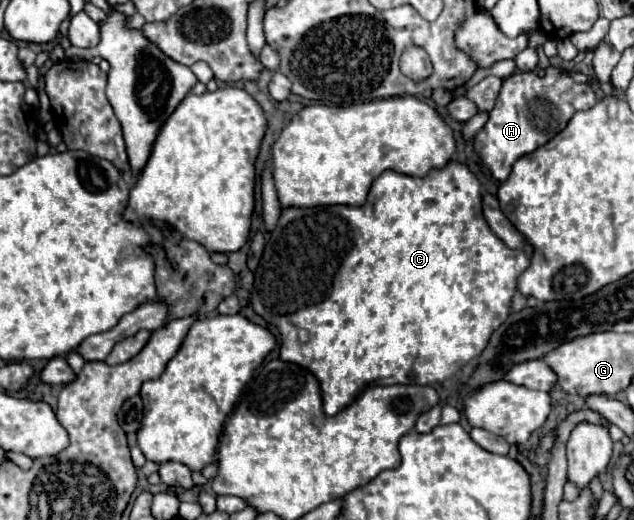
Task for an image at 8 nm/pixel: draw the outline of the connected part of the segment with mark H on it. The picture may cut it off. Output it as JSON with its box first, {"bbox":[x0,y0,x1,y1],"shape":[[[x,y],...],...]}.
{"bbox":[475,65,597,181],"shape":[[[553,65],[547,67],[547,75],[543,79],[535,73],[513,73],[503,81],[499,99],[489,113],[489,121],[477,133],[475,149],[491,169],[493,177],[505,181],[519,157],[535,151],[563,131],[575,109],[591,109],[595,103],[597,95],[589,83],[579,83],[569,77],[567,71]]]}

